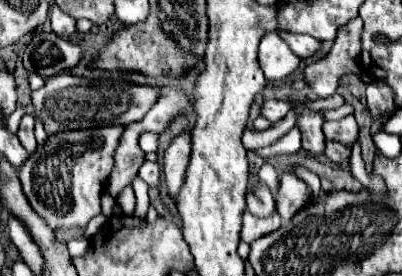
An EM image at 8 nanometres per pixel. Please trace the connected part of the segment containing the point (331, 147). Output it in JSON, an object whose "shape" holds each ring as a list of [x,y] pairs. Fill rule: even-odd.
{"shape":[[[332,140],[326,142],[326,150],[324,150],[324,154],[332,162],[338,162],[342,158],[350,158],[350,152],[352,152],[352,146],[344,146],[344,144],[338,144],[338,142],[332,142]]]}

